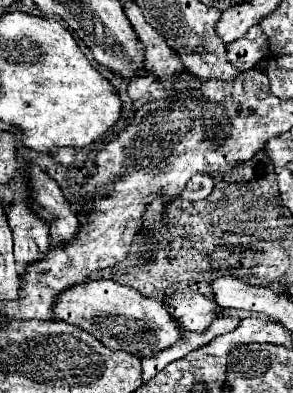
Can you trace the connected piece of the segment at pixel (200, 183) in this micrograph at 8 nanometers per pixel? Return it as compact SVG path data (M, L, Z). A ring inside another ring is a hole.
M194 174L194 176L188 180L186 188L182 190L180 198L182 198L182 200L188 200L188 202L204 200L204 198L212 192L212 188L214 188L214 180L212 180L210 174Z

